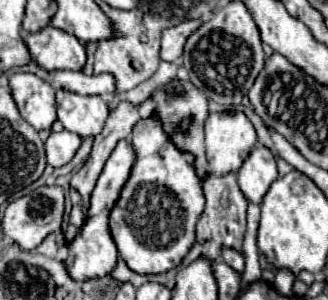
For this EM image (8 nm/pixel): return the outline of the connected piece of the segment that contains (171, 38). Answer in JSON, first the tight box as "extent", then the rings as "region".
{"extent":[161,20,203,62],"region":[[[187,20],[185,24],[167,28],[163,32],[163,40],[161,40],[161,60],[167,62],[175,62],[177,58],[181,58],[183,54],[183,46],[187,42],[187,38],[203,24],[203,20]]]}

